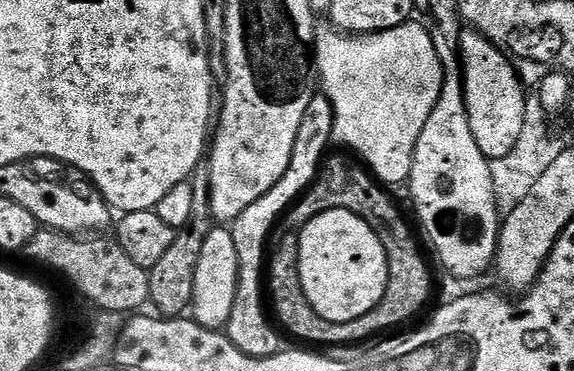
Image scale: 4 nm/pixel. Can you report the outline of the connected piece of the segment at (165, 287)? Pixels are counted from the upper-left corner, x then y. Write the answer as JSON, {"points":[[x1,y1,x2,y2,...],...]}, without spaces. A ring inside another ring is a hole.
{"points":[[207,165,197,166,190,181,194,192,194,208,190,212,190,220,186,220,182,229,177,230,174,244,170,244,168,251,162,255,162,260,158,260,158,264,154,264,154,268,148,271,151,305,156,305,160,309,157,311,164,316,180,316,191,307,198,256,202,256,202,244,206,244,206,236,214,228,212,211,208,209]]}

